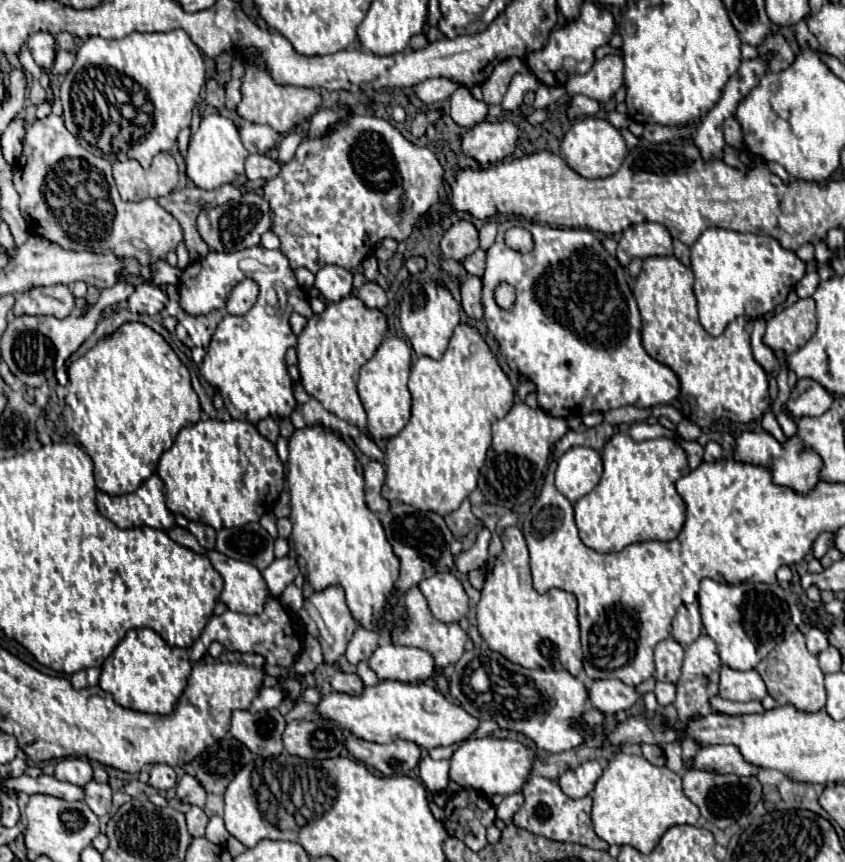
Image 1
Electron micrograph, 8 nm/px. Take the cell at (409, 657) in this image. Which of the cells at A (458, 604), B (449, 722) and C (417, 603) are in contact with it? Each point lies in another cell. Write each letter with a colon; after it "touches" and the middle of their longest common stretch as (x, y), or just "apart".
A: apart
B: touches (403, 681)
C: touches (414, 647)

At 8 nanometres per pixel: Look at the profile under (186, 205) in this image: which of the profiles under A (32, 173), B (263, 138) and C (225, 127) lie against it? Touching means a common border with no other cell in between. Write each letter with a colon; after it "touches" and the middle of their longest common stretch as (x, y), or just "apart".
A: touches (169, 214)
B: apart
C: touches (210, 189)

